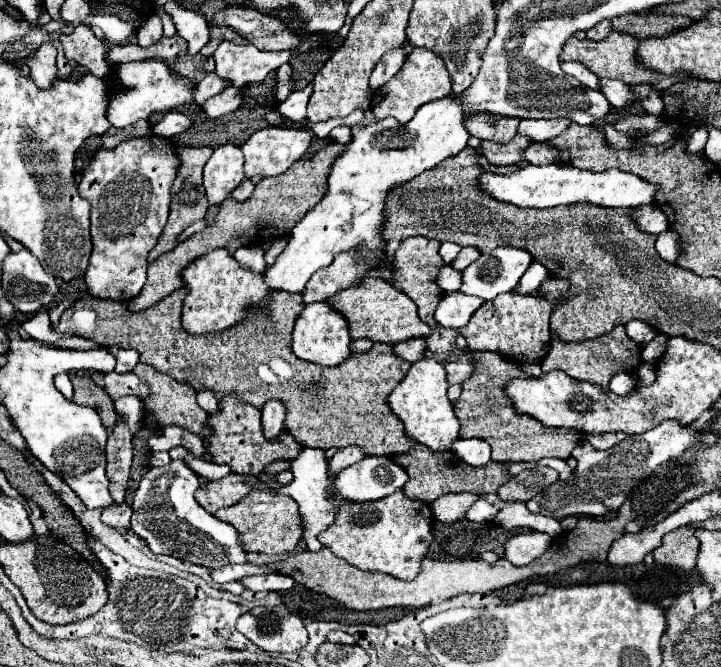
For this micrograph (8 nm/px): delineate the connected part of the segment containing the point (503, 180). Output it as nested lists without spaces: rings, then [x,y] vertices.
[[[549,164],[549,166],[525,166],[519,172],[513,174],[495,174],[485,170],[479,178],[481,188],[501,200],[515,204],[519,208],[553,208],[553,206],[567,206],[577,202],[591,202],[597,206],[609,206],[609,208],[637,208],[637,206],[653,206],[655,204],[655,192],[659,190],[657,184],[651,184],[647,180],[641,180],[635,174],[623,172],[623,170],[603,170],[603,172],[591,172],[581,170],[571,164]]]

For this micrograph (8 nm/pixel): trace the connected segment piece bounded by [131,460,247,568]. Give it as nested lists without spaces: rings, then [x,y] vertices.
[[[173,460],[171,464],[167,464],[163,468],[151,468],[141,478],[139,488],[135,492],[135,498],[133,498],[131,530],[147,542],[147,546],[151,548],[153,554],[169,554],[169,556],[175,556],[179,560],[199,564],[205,568],[223,568],[227,564],[245,564],[247,562],[247,550],[241,544],[239,532],[235,530],[235,526],[229,526],[229,524],[221,522],[219,518],[215,518],[213,514],[205,512],[205,508],[201,508],[193,500],[193,494],[197,488],[199,488],[199,478],[191,468],[187,468],[187,464],[183,460]]]

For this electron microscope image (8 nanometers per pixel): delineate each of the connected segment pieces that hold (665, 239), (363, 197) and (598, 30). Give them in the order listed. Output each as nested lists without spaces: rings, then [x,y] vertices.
[[[665,230],[657,236],[655,242],[655,250],[657,254],[667,260],[669,264],[677,264],[677,258],[681,256],[681,246],[679,246],[679,236],[675,236],[675,232]]]
[[[439,98],[423,104],[423,108],[419,108],[407,124],[399,124],[395,118],[377,122],[373,112],[367,112],[365,120],[353,126],[353,140],[347,144],[347,150],[333,162],[325,198],[291,230],[285,250],[263,274],[265,284],[273,290],[303,292],[307,280],[319,268],[329,266],[337,252],[351,250],[355,246],[361,246],[361,256],[371,262],[381,258],[377,268],[391,270],[393,258],[377,254],[381,244],[385,244],[385,240],[379,238],[385,194],[415,178],[423,170],[435,168],[441,160],[457,156],[471,138],[463,120],[465,118],[451,118],[451,98]]]
[[[603,20],[603,22],[595,24],[595,28],[587,30],[587,38],[591,38],[591,40],[603,40],[609,32],[611,32],[611,22]]]

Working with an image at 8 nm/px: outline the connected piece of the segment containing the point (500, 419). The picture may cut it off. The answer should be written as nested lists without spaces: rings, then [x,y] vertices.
[[[475,352],[475,370],[467,382],[463,382],[461,398],[455,404],[455,414],[461,422],[461,438],[487,440],[495,462],[531,462],[541,458],[567,460],[573,448],[583,440],[583,432],[569,428],[547,428],[533,416],[517,414],[511,400],[505,396],[503,386],[507,380],[527,376],[511,360],[505,360],[495,352]]]

